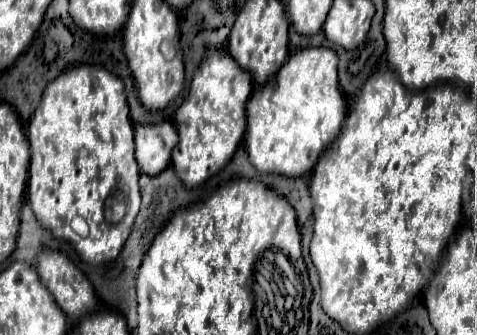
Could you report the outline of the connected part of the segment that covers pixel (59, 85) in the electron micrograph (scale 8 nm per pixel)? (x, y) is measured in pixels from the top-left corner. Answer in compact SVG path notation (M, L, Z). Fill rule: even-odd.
M82 63L62 71L52 83L46 85L40 107L34 111L26 133L30 141L28 201L38 221L46 229L50 229L56 237L70 241L86 263L98 265L116 259L140 209L140 191L138 191L140 167L134 159L134 125L130 119L130 109L126 103L122 79L110 73L102 65ZM112 195L124 195L126 199L126 215L118 223L108 223L104 217L106 199L110 199ZM72 217L86 219L90 227L88 237L72 233L70 229Z

